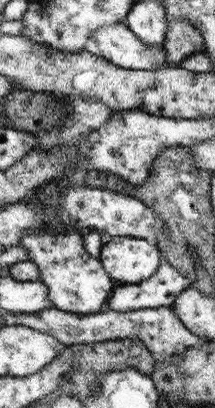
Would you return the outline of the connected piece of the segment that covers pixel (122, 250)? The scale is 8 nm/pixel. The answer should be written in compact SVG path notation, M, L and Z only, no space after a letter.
M111 237L101 248L98 260L109 275L123 285L149 279L162 263L157 246L135 237Z

